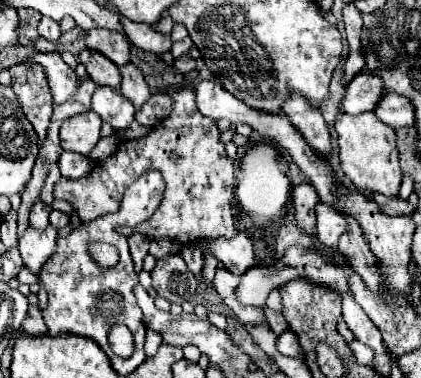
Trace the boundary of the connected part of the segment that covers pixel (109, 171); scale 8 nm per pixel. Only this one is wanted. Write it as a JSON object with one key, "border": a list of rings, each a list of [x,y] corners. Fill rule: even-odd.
{"border":[[[183,87],[171,93],[173,113],[157,123],[145,137],[127,139],[117,145],[117,151],[93,165],[87,177],[69,181],[61,177],[55,183],[55,197],[69,201],[81,221],[93,221],[101,215],[115,213],[125,189],[143,173],[155,169],[165,179],[165,197],[153,217],[137,227],[117,227],[117,233],[131,237],[135,231],[147,239],[171,239],[177,243],[193,243],[197,239],[233,237],[233,193],[235,193],[235,161],[227,157],[225,145],[219,141],[219,129],[213,119],[203,117],[195,107],[195,91]],[[229,179],[229,189],[227,189]]]}

